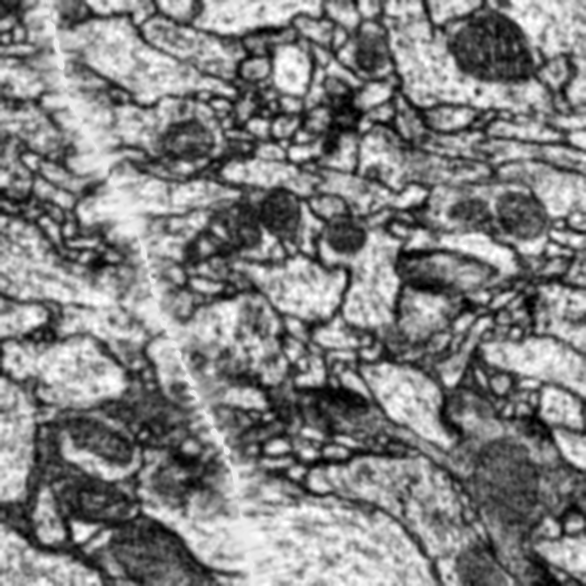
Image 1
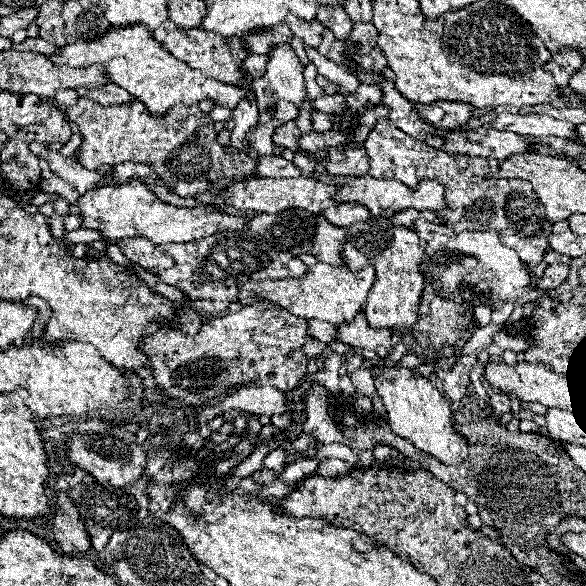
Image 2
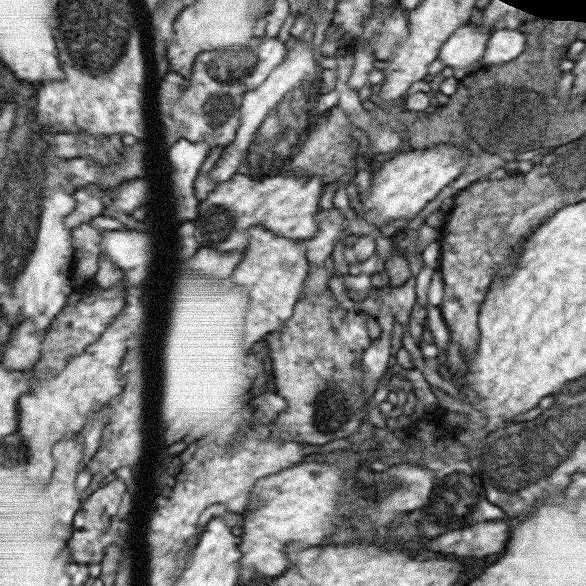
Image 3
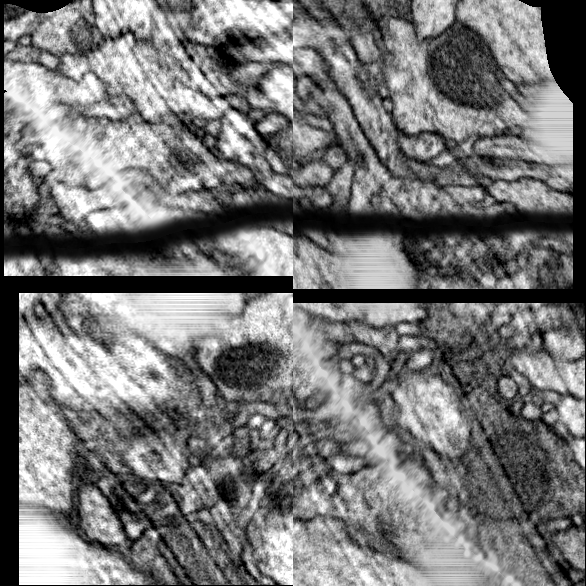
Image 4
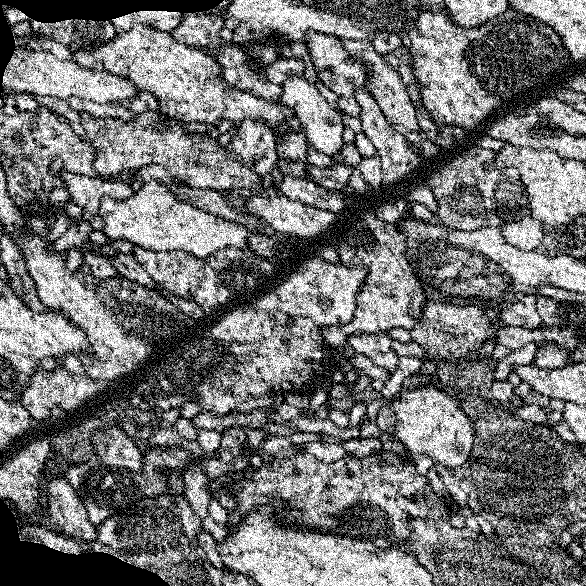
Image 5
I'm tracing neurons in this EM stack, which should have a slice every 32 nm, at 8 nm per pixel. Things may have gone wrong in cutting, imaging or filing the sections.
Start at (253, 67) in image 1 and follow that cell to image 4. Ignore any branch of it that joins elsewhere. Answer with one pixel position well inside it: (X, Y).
(247, 74)

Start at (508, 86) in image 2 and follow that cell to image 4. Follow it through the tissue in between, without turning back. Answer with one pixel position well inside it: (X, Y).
(462, 86)

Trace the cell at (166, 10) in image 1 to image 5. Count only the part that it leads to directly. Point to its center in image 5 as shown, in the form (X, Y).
(201, 32)

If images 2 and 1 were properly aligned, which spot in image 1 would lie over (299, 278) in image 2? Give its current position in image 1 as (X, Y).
(283, 267)

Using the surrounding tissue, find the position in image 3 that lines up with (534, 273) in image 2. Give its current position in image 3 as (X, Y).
(296, 51)

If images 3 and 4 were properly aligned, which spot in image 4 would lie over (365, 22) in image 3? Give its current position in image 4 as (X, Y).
(577, 309)

